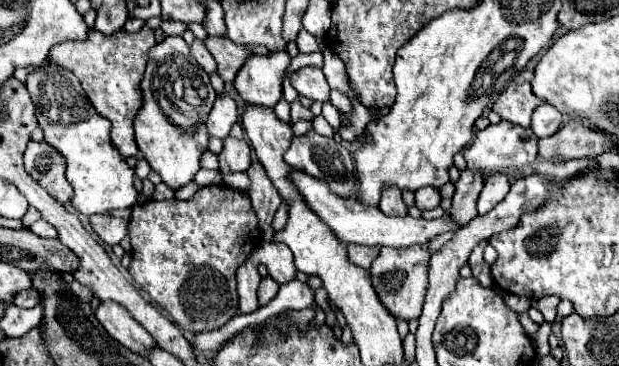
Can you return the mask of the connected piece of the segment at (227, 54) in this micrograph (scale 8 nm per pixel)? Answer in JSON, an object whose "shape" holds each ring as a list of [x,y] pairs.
{"shape":[[[207,37],[205,47],[211,51],[215,63],[217,63],[217,73],[221,75],[223,81],[233,81],[237,71],[243,67],[243,63],[251,55],[269,55],[265,47],[245,47],[245,45],[233,45],[227,37]]]}

